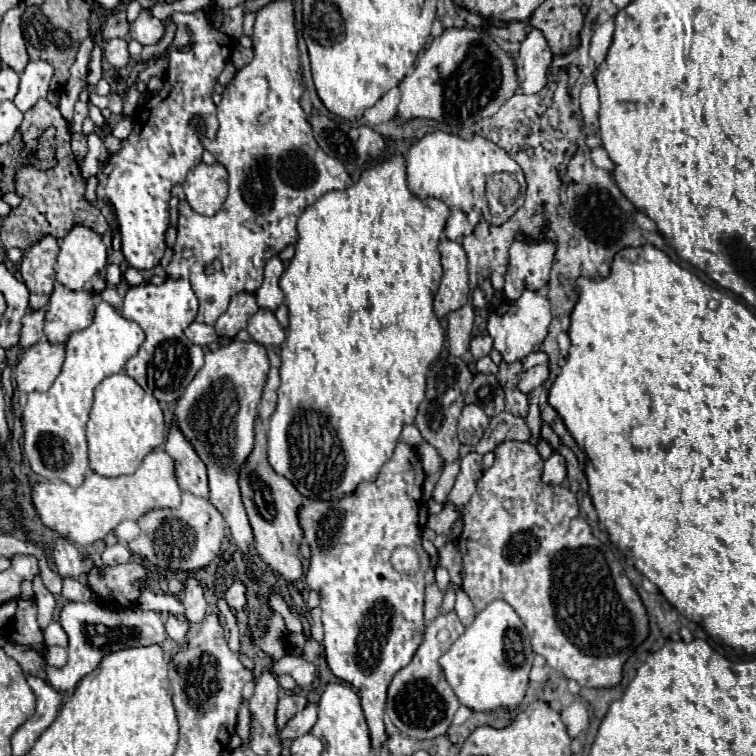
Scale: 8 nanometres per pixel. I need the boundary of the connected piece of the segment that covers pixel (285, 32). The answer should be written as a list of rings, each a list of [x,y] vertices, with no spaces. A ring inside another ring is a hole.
[[[276,2],[256,12],[252,42],[254,60],[238,70],[230,84],[224,88],[222,102],[218,104],[220,128],[216,140],[212,140],[206,148],[222,166],[226,166],[230,174],[228,198],[214,216],[202,216],[194,212],[186,200],[180,200],[174,258],[166,266],[168,276],[184,276],[186,280],[190,280],[192,290],[200,302],[196,322],[204,324],[214,324],[218,316],[226,312],[230,298],[238,292],[256,292],[260,288],[266,260],[278,256],[288,244],[294,244],[298,240],[296,222],[304,208],[314,204],[322,194],[330,190],[344,190],[352,186],[344,164],[336,158],[326,156],[316,144],[308,118],[298,102],[302,96],[302,84],[292,4]],[[184,248],[192,248],[194,256],[190,260],[182,258]]]

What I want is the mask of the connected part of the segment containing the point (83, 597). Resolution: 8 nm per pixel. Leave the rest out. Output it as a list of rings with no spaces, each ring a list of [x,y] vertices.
[[[64,578],[62,580],[62,596],[72,602],[90,602],[94,600],[94,592],[78,578]]]

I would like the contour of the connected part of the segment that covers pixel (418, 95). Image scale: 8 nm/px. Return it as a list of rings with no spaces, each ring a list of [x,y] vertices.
[[[446,28],[430,42],[416,68],[400,84],[402,100],[396,116],[444,120],[446,126],[470,128],[500,110],[518,92],[518,70],[514,58],[486,32],[474,28]]]

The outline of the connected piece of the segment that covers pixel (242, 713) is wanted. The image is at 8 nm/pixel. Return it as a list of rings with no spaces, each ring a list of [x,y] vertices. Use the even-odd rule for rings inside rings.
[[[244,700],[238,710],[236,733],[242,738],[242,743],[248,742],[248,730],[250,730],[250,712],[248,712],[248,702]]]

